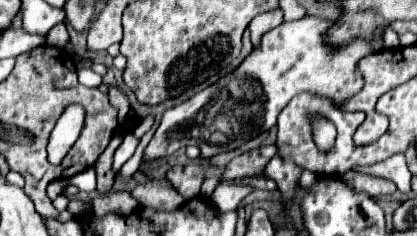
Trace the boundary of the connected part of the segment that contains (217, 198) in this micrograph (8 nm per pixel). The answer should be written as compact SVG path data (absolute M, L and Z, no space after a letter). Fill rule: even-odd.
M220 183L216 191L212 193L212 203L214 207L238 207L244 197L248 197L254 191L252 185L228 185Z

